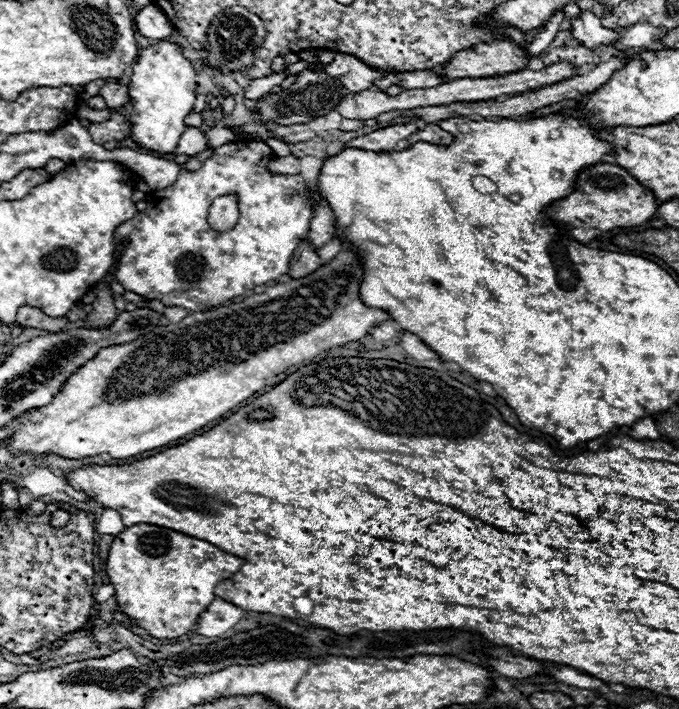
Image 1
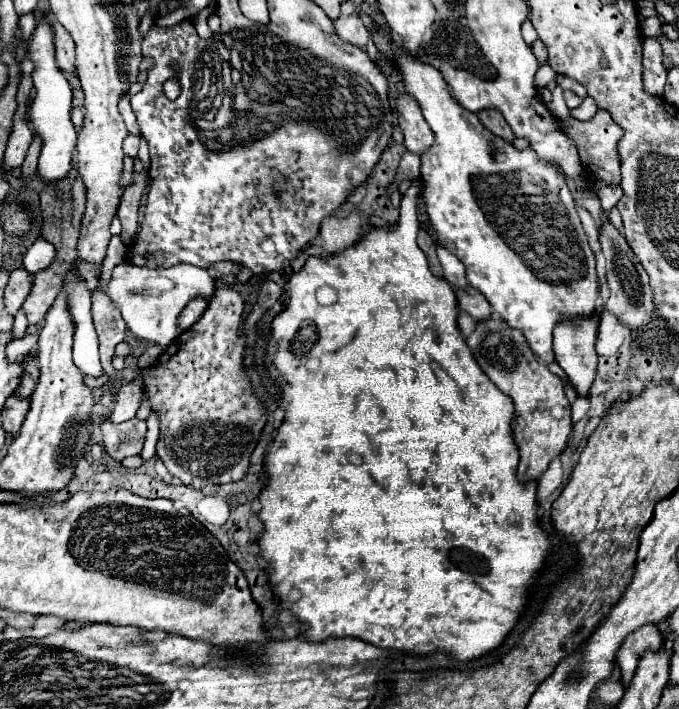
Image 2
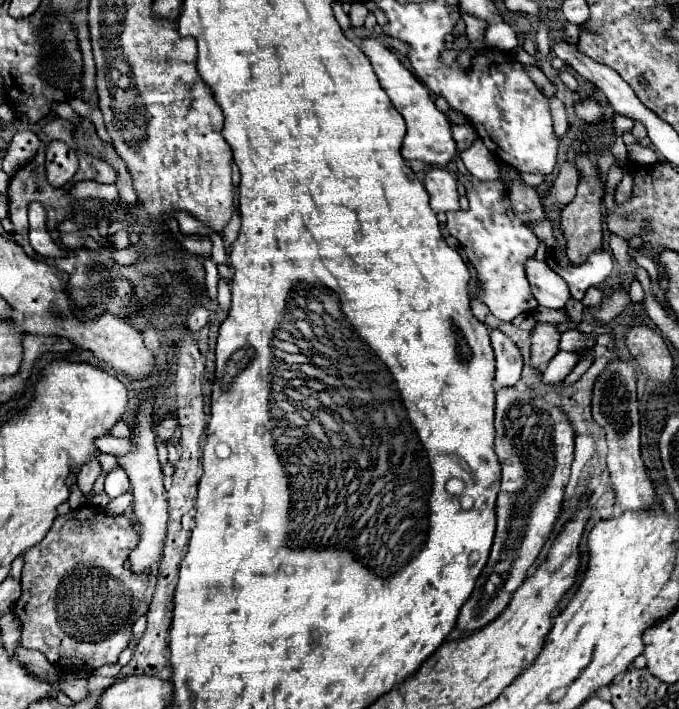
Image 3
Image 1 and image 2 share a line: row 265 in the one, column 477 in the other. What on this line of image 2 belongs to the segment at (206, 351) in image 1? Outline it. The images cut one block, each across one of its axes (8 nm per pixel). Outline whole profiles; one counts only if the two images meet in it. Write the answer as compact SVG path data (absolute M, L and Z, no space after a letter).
M496 318L480 322L466 338L466 344L484 374L514 402L514 438L520 448L518 480L538 480L548 470L550 462L566 448L568 434L572 432L570 402L564 396L564 382L534 356L520 330L514 330Z

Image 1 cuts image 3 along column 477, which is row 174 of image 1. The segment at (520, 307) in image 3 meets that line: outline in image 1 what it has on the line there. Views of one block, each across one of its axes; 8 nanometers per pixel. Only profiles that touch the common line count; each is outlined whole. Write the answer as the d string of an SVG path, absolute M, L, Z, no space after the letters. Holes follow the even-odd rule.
M234 140L218 146L200 170L182 170L172 186L150 192L146 210L136 212L134 218L122 222L114 230L116 246L124 246L116 264L116 282L120 282L128 292L146 296L150 300L160 300L166 306L182 306L196 312L220 306L228 298L244 296L248 290L276 280L280 274L288 274L290 256L308 234L312 206L300 174L282 176L266 170L266 162L270 162L272 156L272 148L264 142ZM226 194L236 194L238 198L238 224L228 232L214 232L206 222L208 208L214 198Z

